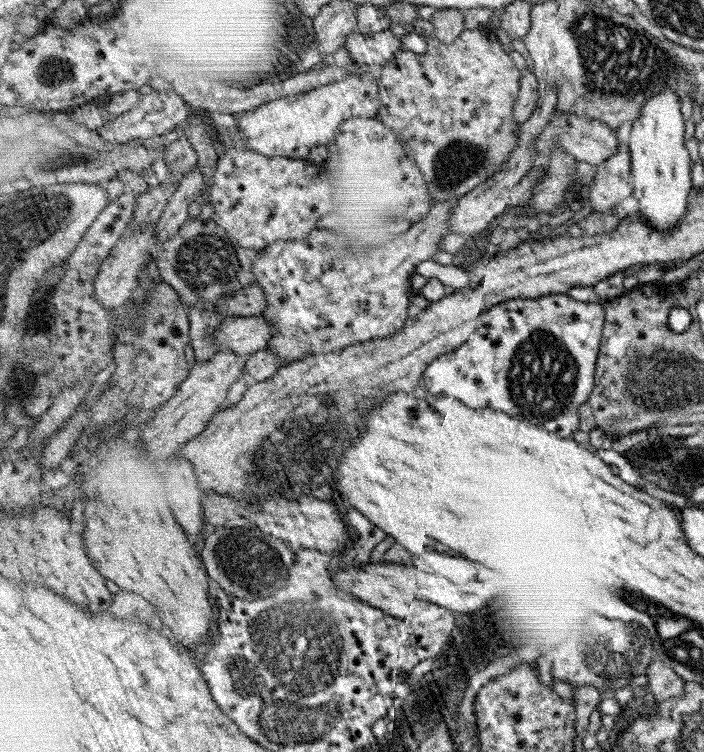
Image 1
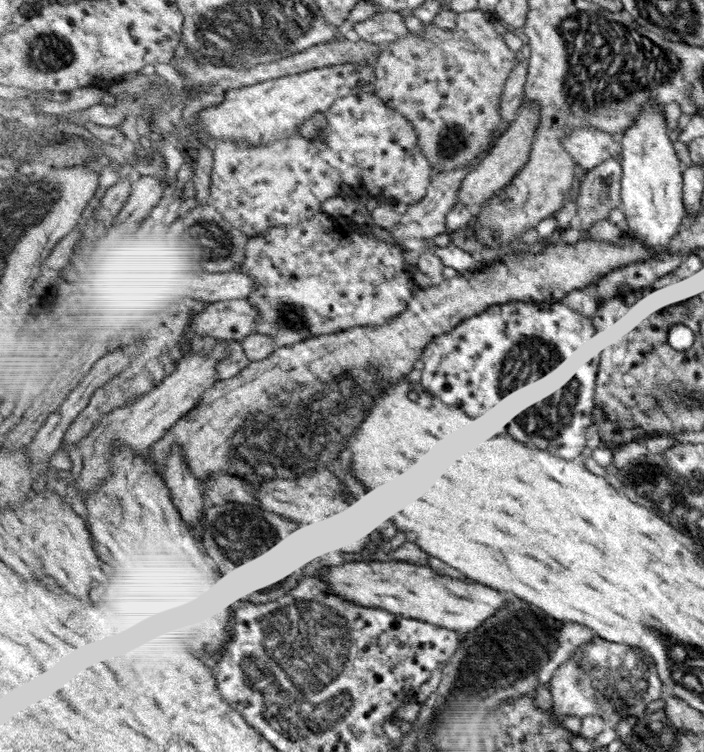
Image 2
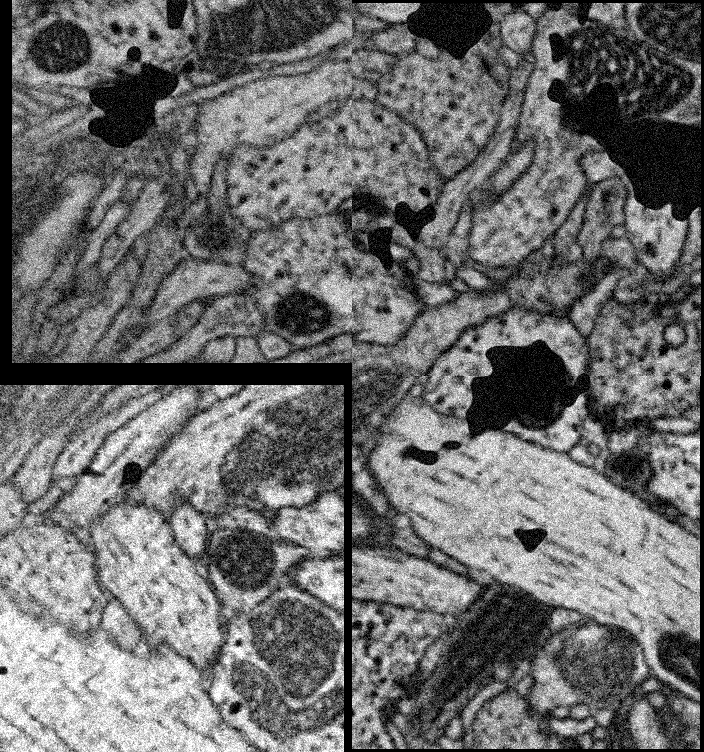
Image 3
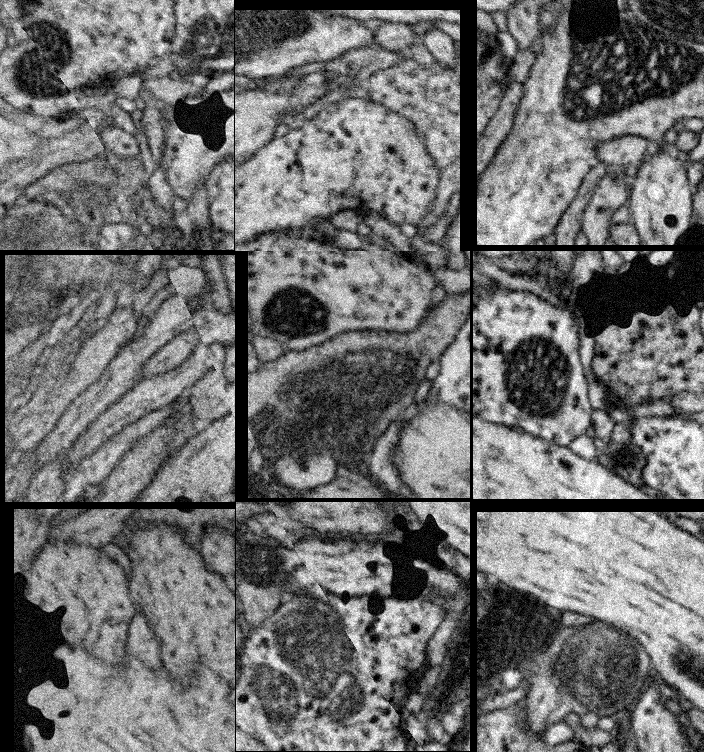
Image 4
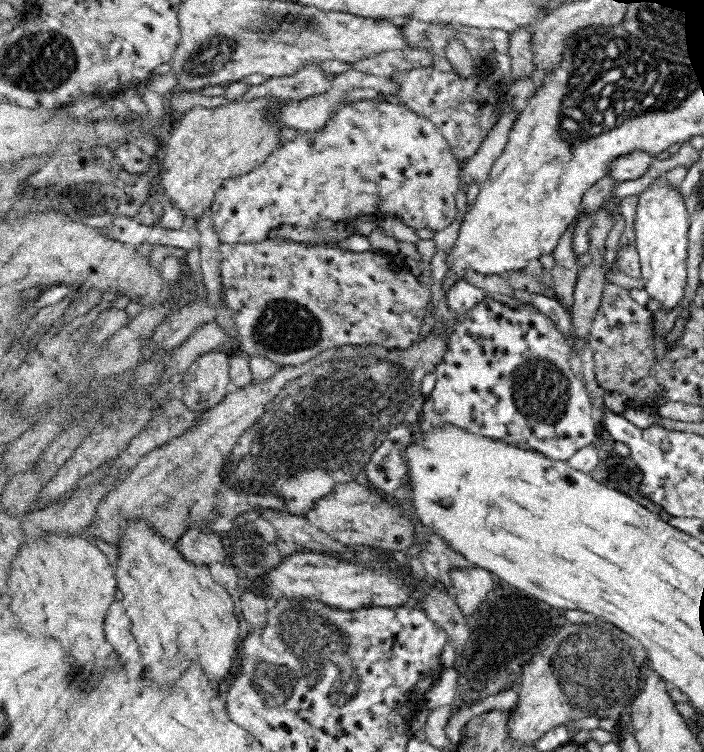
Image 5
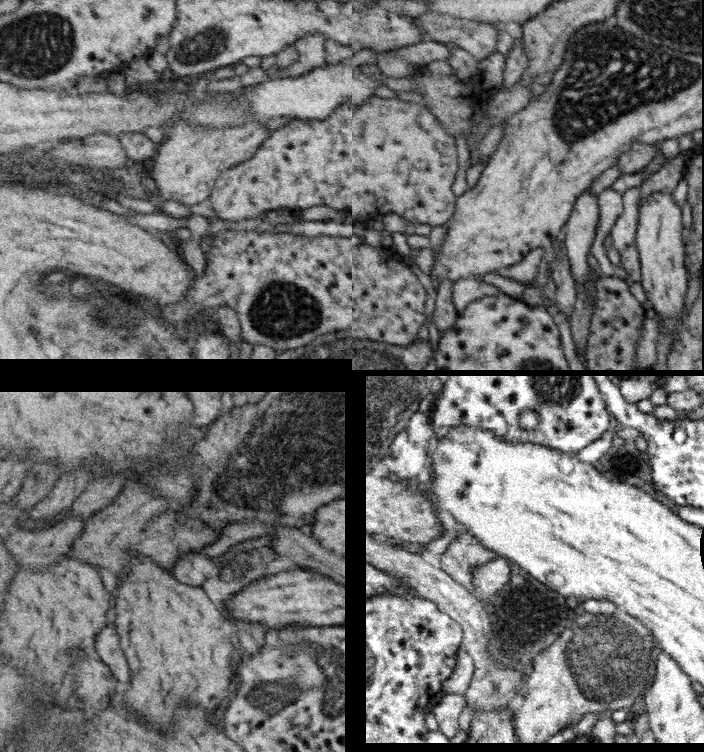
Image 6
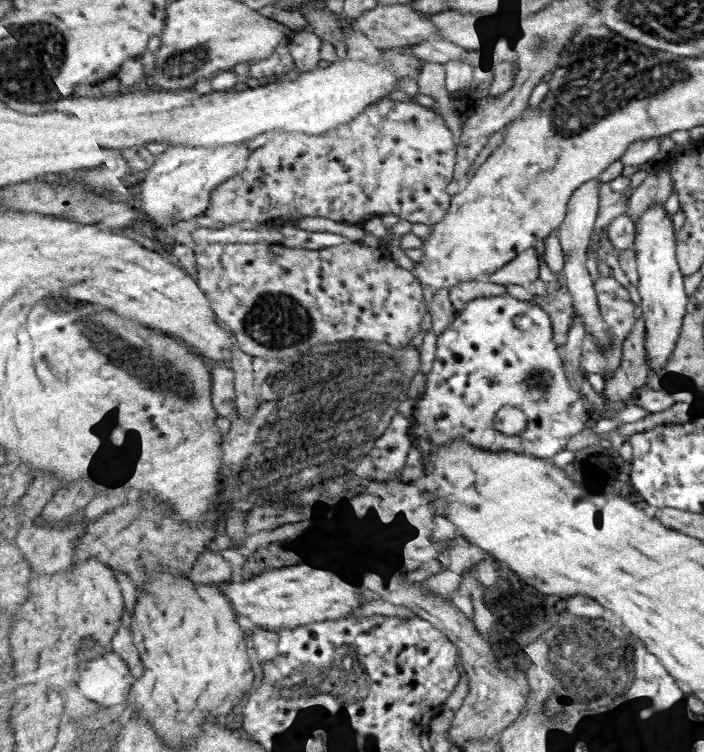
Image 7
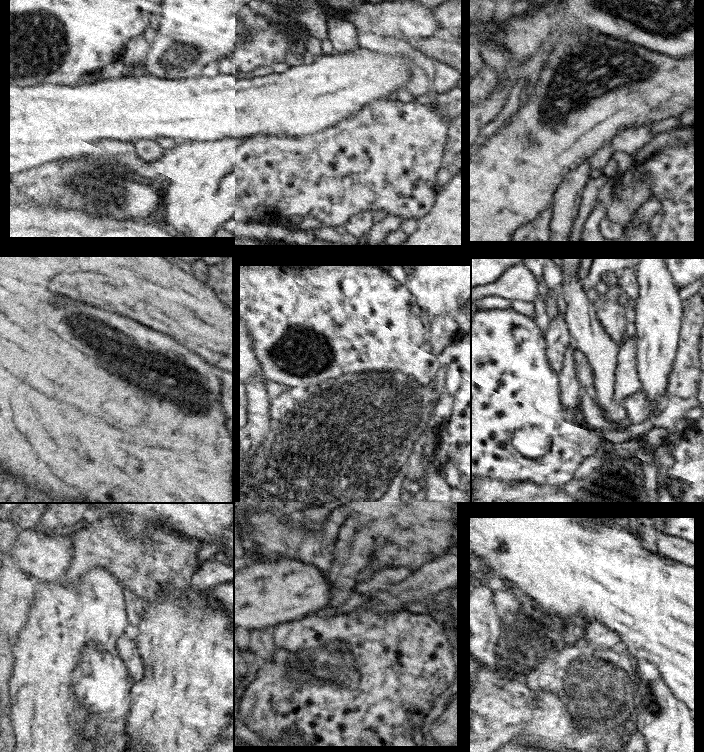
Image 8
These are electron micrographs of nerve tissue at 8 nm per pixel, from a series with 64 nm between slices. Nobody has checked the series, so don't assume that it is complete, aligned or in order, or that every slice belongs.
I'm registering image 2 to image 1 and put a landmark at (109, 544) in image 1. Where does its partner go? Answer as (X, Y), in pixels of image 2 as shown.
(106, 521)

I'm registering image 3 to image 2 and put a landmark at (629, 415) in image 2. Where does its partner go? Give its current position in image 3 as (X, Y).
(621, 407)

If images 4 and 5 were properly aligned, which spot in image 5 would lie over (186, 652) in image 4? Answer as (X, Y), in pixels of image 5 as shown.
(167, 635)

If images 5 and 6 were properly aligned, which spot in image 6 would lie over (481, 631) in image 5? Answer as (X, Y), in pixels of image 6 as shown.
(494, 622)

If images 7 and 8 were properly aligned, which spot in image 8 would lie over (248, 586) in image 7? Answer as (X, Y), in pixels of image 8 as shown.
(240, 577)

